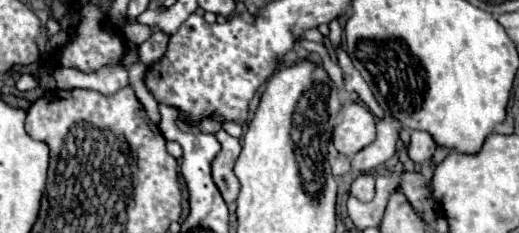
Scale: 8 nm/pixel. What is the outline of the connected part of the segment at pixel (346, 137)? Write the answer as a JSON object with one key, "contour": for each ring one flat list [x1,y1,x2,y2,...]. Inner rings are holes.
{"contour":[[350,102,342,108,342,122,334,128,332,142,340,154,354,156,376,138,376,118,358,102]]}

